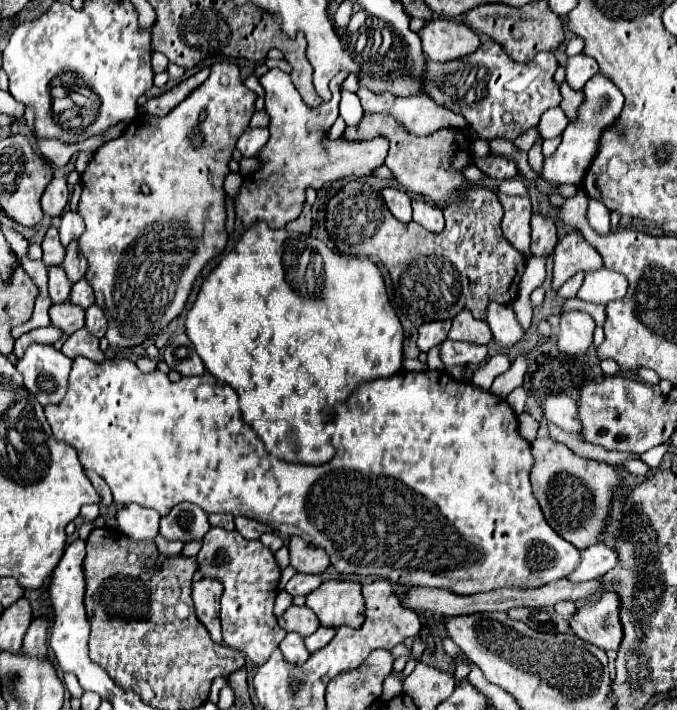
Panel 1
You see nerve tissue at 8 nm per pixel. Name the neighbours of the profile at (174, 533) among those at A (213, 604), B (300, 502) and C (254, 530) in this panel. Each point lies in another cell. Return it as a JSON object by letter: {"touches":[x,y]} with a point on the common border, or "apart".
{"A":"apart","B":{"touches":[188,502]},"C":"apart"}

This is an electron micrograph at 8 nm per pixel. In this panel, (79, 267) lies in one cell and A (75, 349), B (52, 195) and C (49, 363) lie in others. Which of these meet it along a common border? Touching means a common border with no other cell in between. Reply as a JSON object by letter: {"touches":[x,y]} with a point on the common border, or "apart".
{"A":"apart","B":"apart","C":"apart"}

